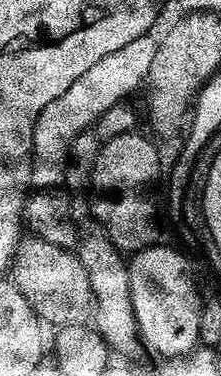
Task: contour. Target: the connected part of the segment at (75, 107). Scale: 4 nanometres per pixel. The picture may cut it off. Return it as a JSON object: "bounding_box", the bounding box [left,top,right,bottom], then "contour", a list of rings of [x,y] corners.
{"bounding_box":[30,33,159,189],"contour":[[[148,33],[141,37],[128,41],[121,45],[121,49],[116,49],[113,53],[108,53],[106,57],[101,57],[101,61],[95,62],[86,73],[81,73],[61,97],[53,97],[45,109],[41,109],[41,117],[37,117],[37,125],[33,129],[33,153],[31,154],[31,181],[30,186],[35,189],[44,187],[59,187],[64,182],[67,173],[67,154],[73,145],[73,137],[77,133],[94,128],[98,124],[99,118],[105,113],[105,109],[113,109],[113,105],[124,102],[135,90],[144,86],[149,65],[153,65],[153,57],[157,57],[159,39],[154,34]]]}

